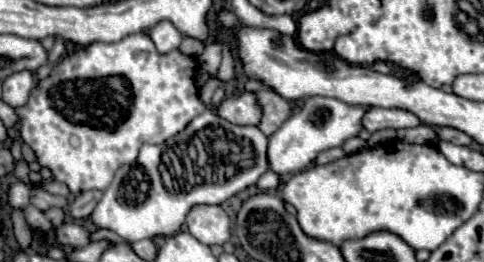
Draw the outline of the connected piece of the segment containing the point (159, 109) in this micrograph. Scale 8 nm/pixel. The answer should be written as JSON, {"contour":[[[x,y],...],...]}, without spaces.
{"contour":[[[129,34],[115,44],[89,44],[65,56],[51,76],[37,82],[25,106],[17,108],[21,118],[21,138],[33,148],[43,168],[51,168],[53,178],[65,182],[73,194],[85,190],[105,190],[113,174],[137,158],[141,144],[161,144],[201,112],[207,110],[195,84],[197,58],[179,50],[173,54],[157,54],[149,34]]]}

